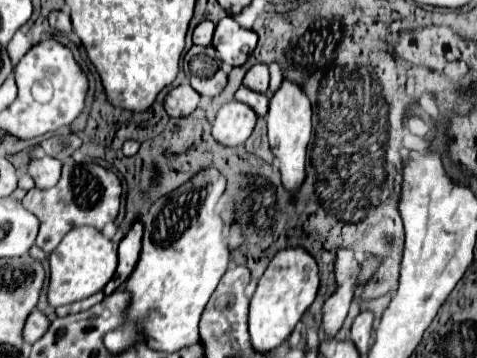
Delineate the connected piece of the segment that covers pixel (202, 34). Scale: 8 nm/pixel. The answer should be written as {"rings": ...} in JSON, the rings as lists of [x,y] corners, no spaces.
{"rings":[[[203,21],[193,31],[193,43],[195,45],[209,45],[211,39],[213,39],[213,31],[215,31],[215,23],[213,21]]]}

